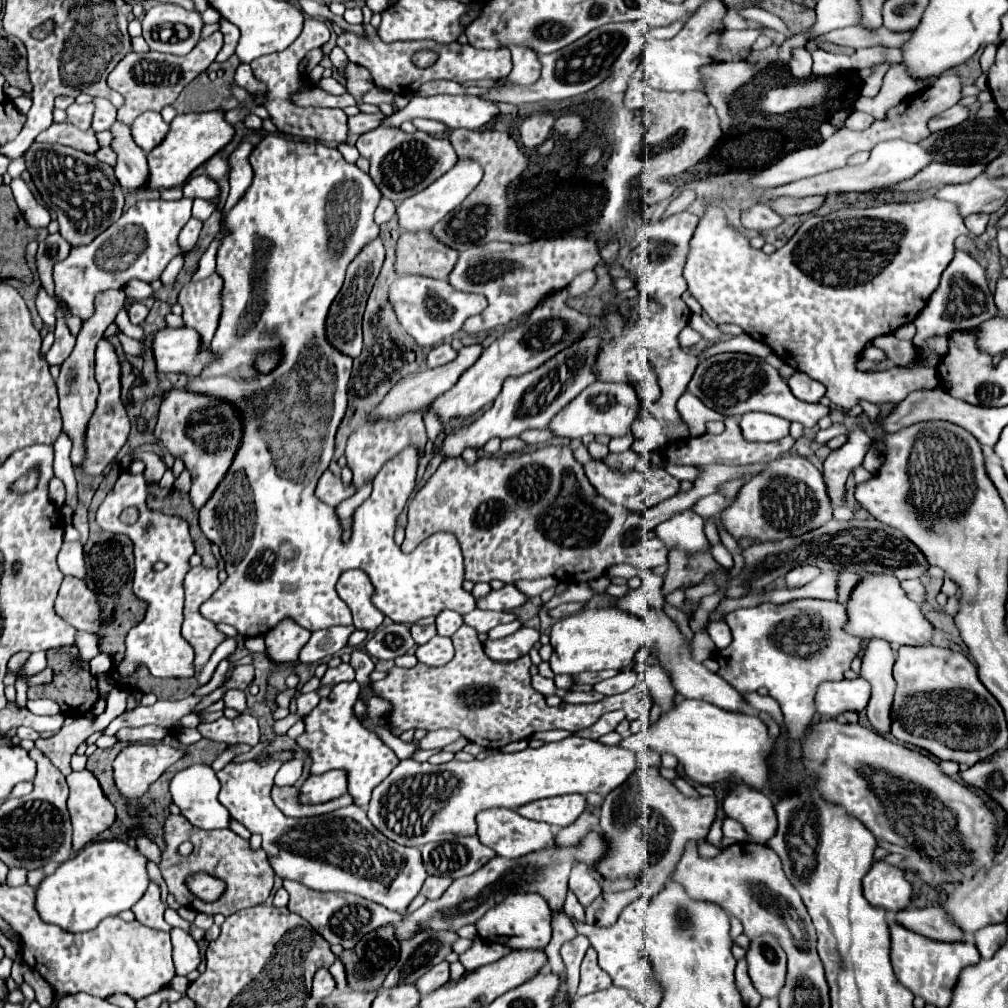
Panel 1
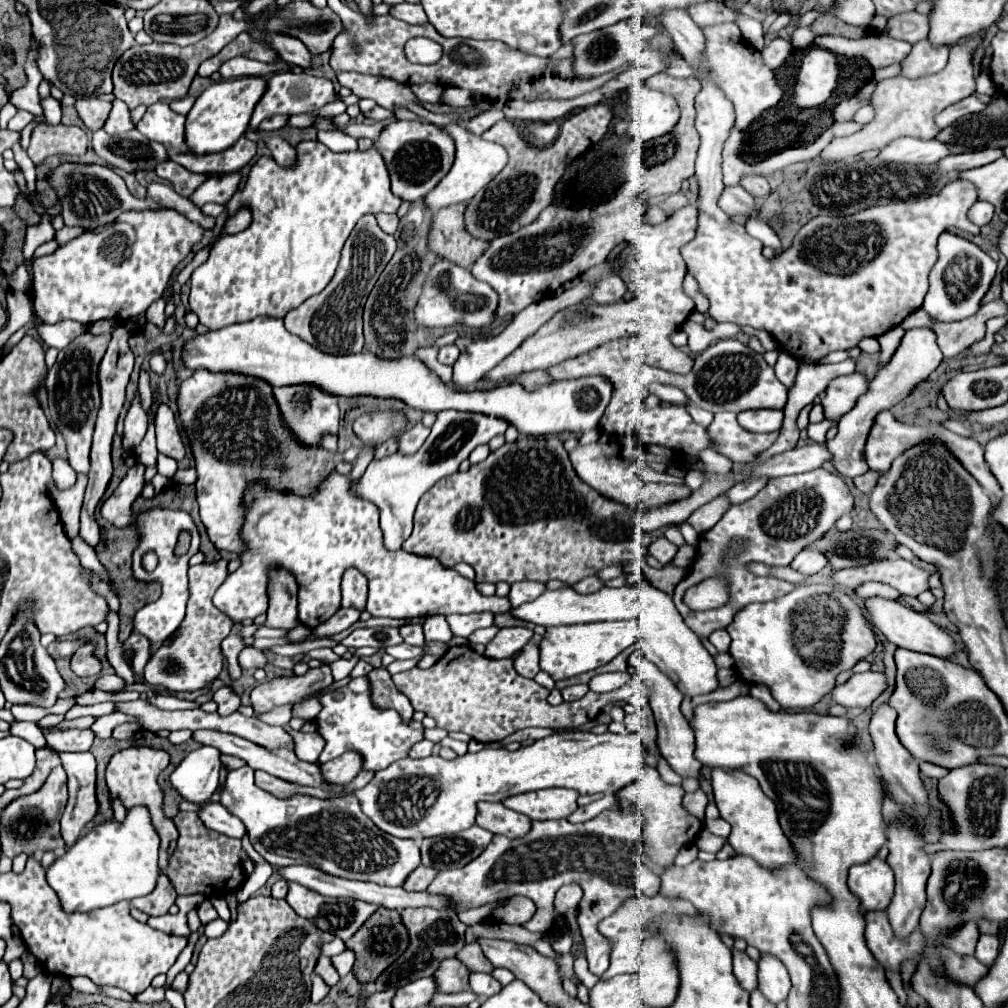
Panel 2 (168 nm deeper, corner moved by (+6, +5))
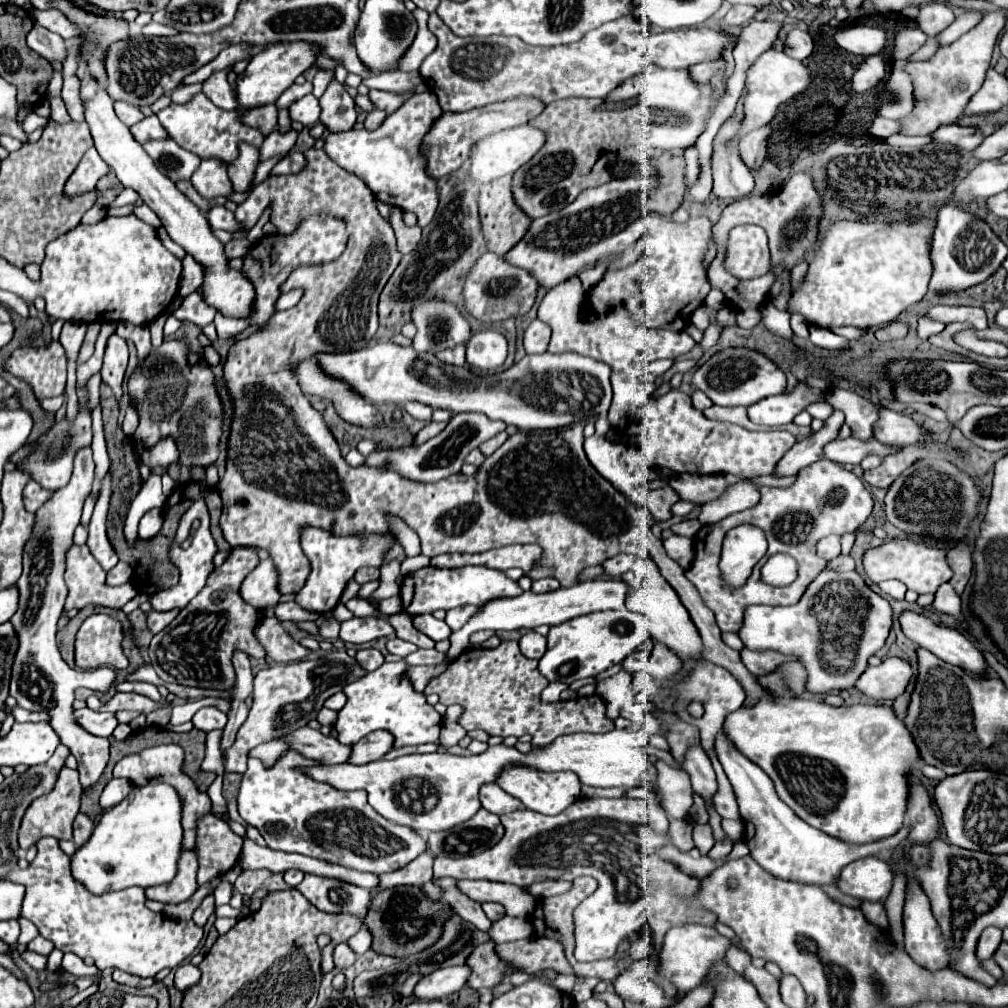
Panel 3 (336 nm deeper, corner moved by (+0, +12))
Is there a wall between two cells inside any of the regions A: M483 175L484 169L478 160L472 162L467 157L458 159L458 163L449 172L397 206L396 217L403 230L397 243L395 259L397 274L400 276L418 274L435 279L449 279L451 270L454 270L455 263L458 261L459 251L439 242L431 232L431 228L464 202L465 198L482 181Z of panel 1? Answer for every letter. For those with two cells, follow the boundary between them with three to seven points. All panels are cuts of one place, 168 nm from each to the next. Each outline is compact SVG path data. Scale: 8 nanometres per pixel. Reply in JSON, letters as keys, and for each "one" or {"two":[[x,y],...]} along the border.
{"A":{"two":[[430,230],[416,231],[403,231]]}}

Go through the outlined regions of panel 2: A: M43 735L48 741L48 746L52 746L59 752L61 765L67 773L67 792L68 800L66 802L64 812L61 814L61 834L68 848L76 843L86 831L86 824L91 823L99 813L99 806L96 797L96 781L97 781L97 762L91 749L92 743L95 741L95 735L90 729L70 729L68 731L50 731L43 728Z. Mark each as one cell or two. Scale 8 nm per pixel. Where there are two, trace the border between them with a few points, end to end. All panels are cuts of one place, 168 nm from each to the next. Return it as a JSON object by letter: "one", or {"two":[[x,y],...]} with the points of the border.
{"A":{"two":[[88,752],[73,752],[59,753]]}}

